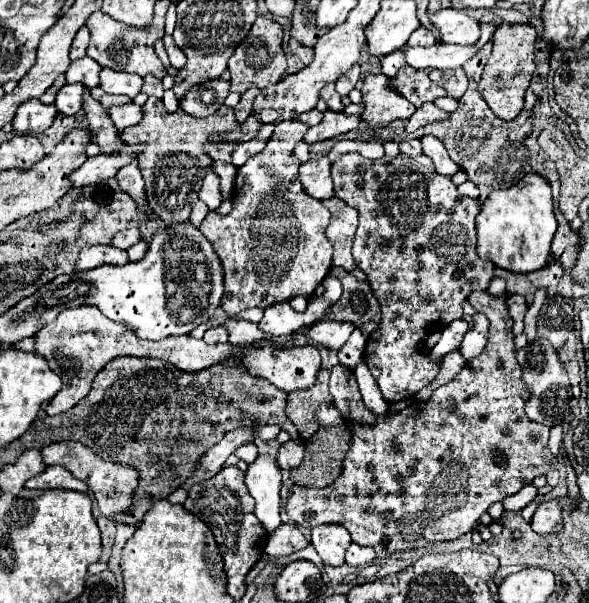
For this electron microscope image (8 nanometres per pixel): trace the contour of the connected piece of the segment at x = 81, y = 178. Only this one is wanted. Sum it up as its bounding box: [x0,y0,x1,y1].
[71,145,141,189]

